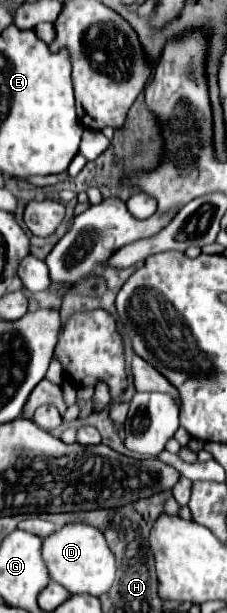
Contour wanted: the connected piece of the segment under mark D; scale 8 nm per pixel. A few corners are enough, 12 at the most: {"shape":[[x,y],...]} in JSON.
{"shape":[[69,523],[43,539],[51,581],[99,597],[115,557],[99,529]]}

